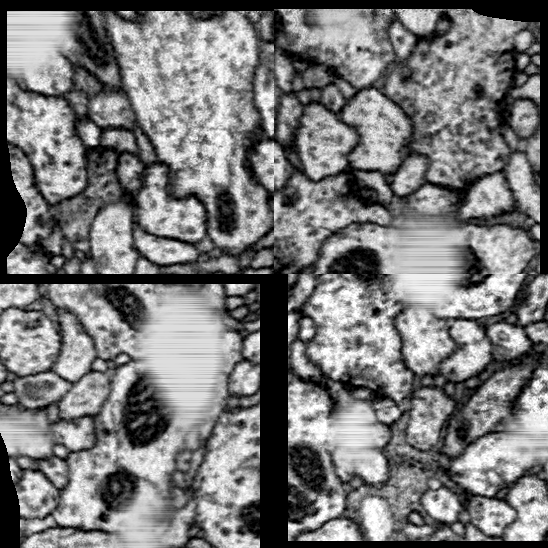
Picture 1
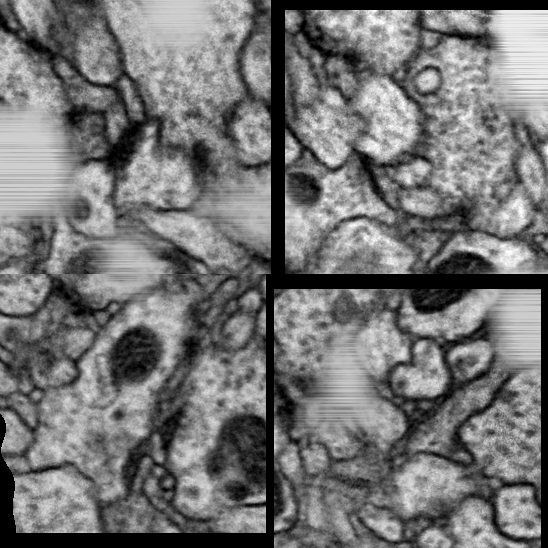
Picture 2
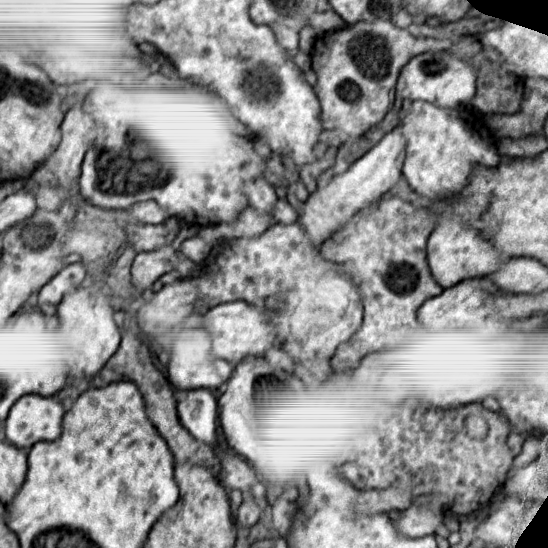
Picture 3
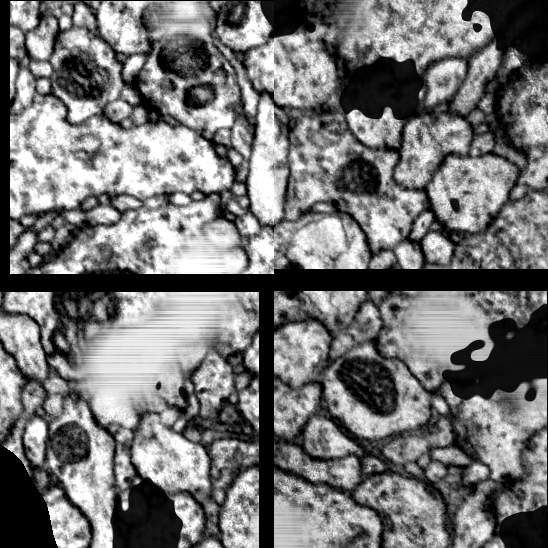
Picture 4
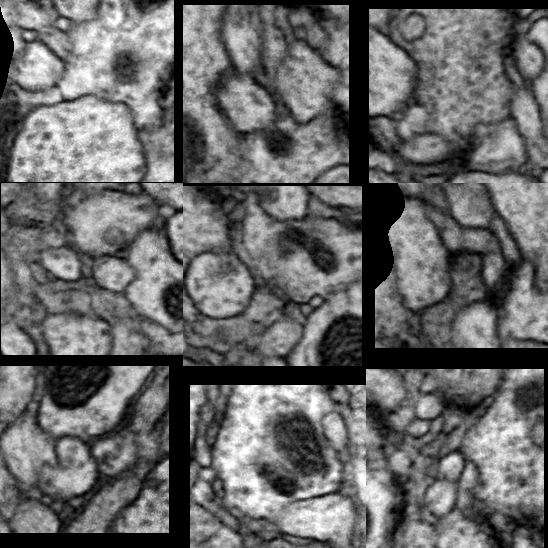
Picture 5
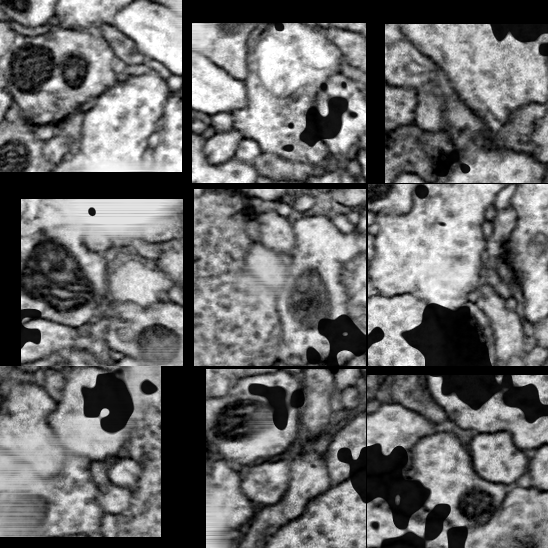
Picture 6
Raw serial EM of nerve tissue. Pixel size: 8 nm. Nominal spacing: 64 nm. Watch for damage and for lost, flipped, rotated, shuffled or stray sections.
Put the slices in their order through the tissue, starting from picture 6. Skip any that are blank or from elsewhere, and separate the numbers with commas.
6, 4, 3, 2, 5, 1

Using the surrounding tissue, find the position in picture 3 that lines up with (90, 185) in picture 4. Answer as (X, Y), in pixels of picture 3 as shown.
(212, 70)

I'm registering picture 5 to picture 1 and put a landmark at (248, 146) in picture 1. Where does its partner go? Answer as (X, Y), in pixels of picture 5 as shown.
(222, 88)

